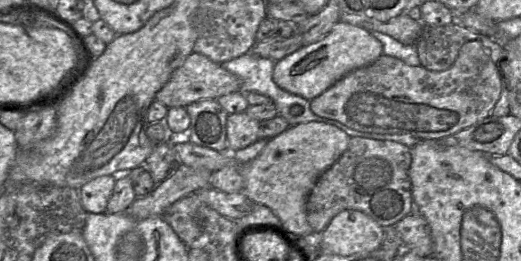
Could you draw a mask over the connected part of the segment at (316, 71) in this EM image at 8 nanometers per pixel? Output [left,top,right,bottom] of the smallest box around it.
[272,21,382,101]

